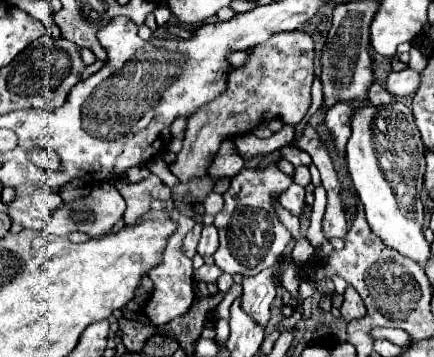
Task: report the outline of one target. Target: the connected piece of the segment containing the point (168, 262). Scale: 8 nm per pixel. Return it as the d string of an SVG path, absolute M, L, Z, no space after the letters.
M180 219L180 227L176 231L176 235L168 241L168 247L164 249L164 259L160 263L160 267L154 267L148 275L154 281L154 293L150 295L150 299L144 305L144 313L150 317L154 327L162 327L164 323L184 315L190 305L194 303L194 279L192 279L192 261L184 259L184 255L180 255L180 243L184 239L184 235L194 227L192 219Z

